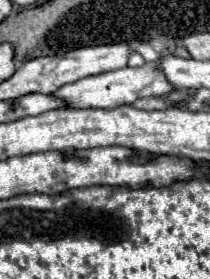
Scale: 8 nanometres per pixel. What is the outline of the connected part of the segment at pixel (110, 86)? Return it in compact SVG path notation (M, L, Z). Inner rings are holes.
M145 63L143 67L137 67L137 69L125 67L125 69L85 77L81 81L63 85L61 89L57 89L53 93L53 97L61 97L61 101L65 101L65 105L71 109L115 109L121 105L131 105L139 97L163 95L163 93L169 93L171 89L173 89L173 85L169 85L169 81L165 81L157 63Z

